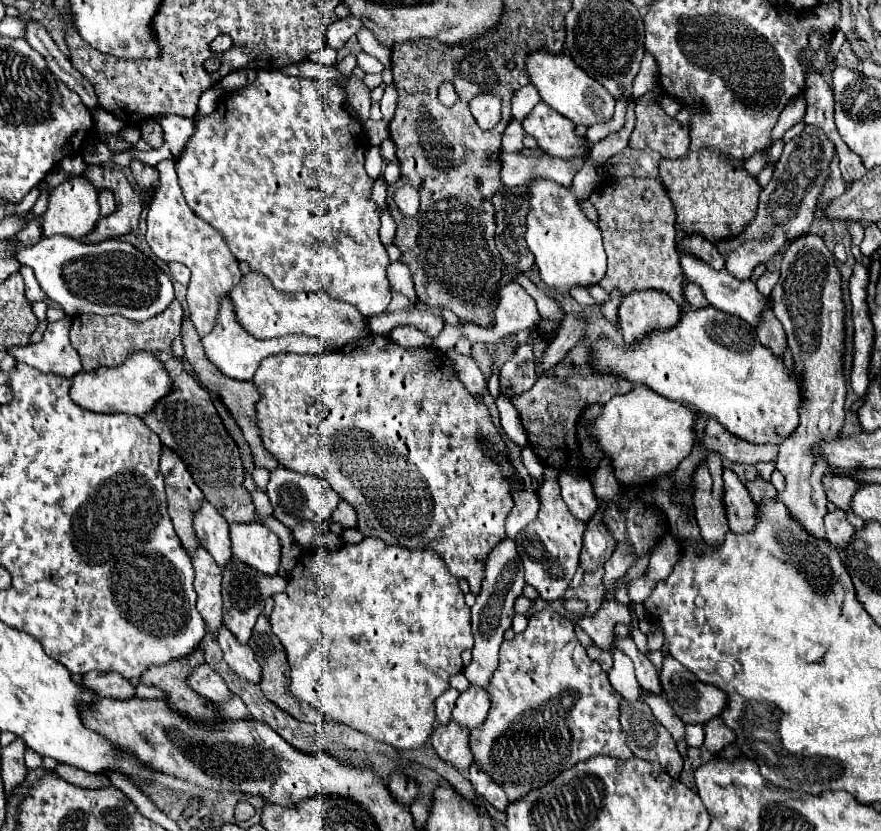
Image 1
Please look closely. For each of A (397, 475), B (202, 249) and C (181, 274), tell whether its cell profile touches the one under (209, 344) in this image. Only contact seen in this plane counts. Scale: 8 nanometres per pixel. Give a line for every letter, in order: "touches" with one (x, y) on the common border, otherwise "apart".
A: touches (284, 351)
B: touches (215, 317)
C: apart

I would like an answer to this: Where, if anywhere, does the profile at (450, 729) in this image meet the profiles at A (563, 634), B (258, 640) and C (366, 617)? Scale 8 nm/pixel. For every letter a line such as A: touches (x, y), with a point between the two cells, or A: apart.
A: touches (470, 746)
B: apart
C: touches (431, 733)

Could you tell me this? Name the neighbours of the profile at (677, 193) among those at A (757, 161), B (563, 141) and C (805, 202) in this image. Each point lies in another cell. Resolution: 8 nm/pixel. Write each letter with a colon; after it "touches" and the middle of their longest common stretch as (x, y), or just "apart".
A: touches (748, 172)
B: apart
C: touches (747, 223)

